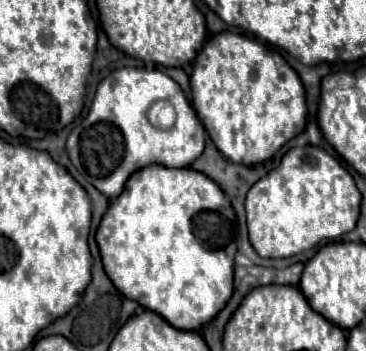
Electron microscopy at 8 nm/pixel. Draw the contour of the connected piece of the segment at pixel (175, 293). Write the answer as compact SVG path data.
M149 164L137 170L127 180L125 190L111 200L95 238L105 272L125 298L137 300L147 310L157 310L157 314L179 330L199 330L215 318L233 294L233 258L237 252L235 222L231 202L209 176L193 168Z

